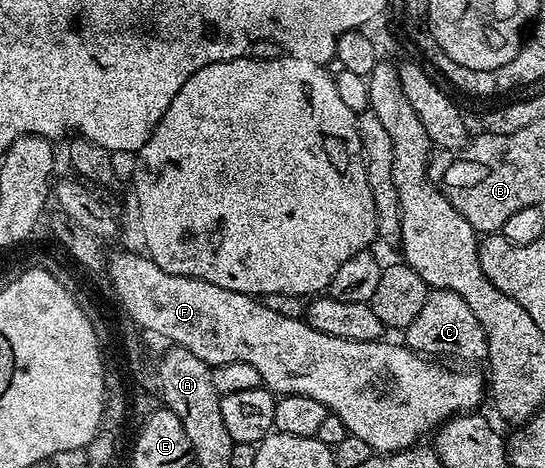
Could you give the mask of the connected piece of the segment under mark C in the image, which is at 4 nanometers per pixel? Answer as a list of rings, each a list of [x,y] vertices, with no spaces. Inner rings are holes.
[[[430,289],[420,313],[404,329],[404,341],[416,353],[434,359],[449,359],[454,363],[474,363],[486,357],[486,336],[480,319],[472,315],[472,307],[456,295],[456,291]],[[446,357],[451,357],[446,358]],[[454,360],[454,361],[453,361]]]

